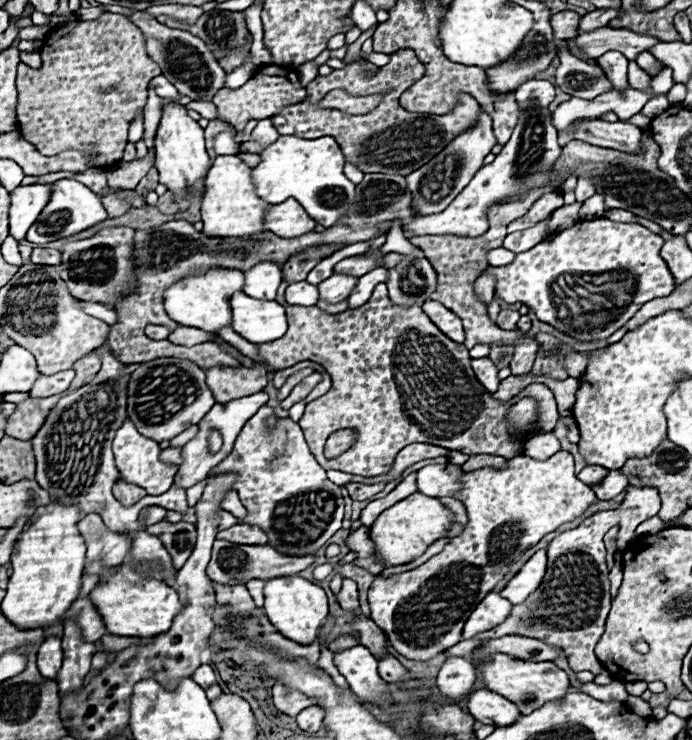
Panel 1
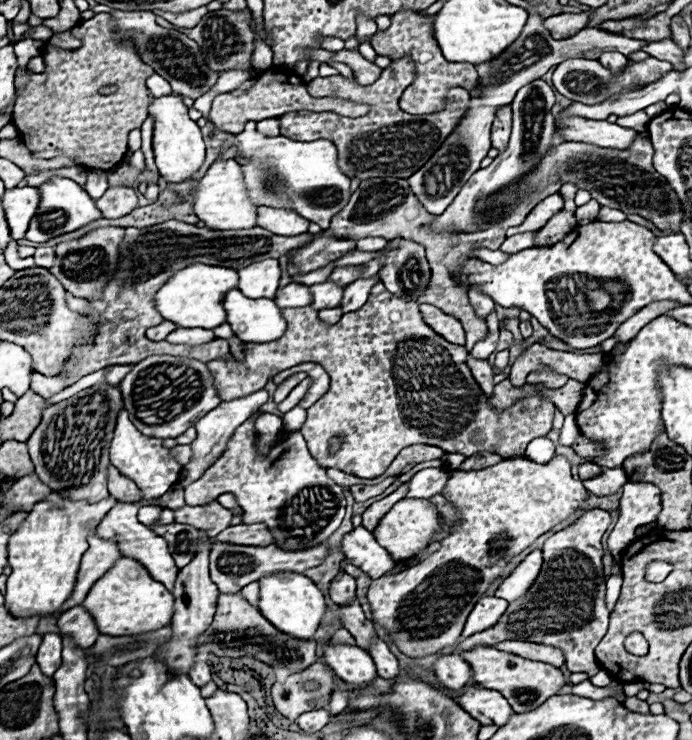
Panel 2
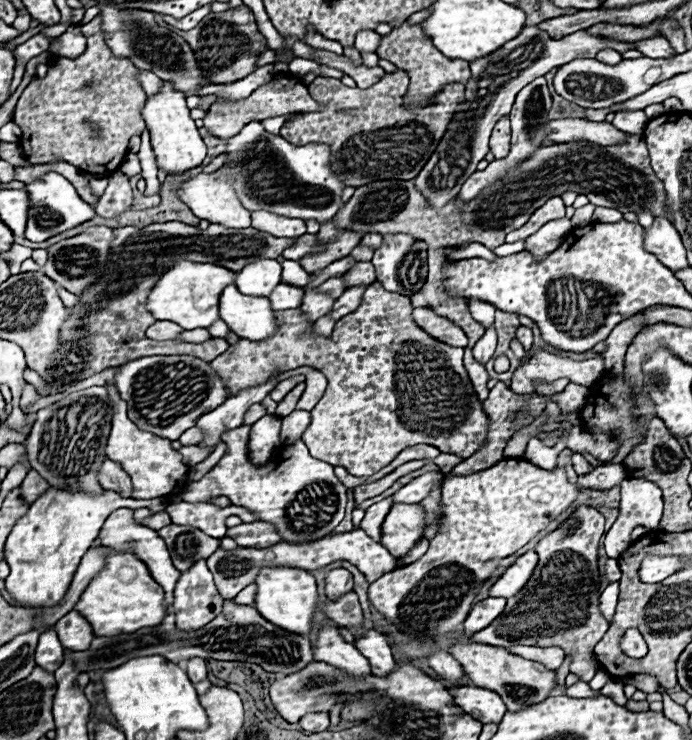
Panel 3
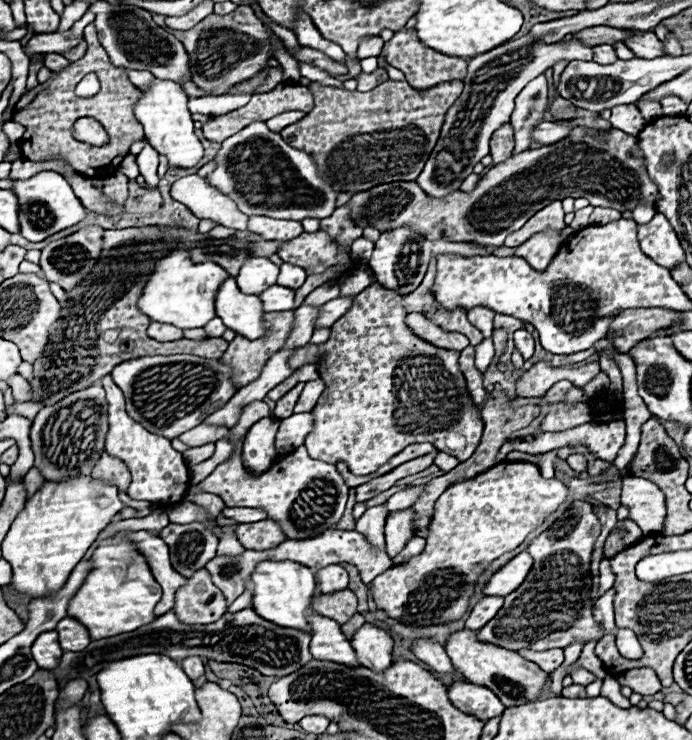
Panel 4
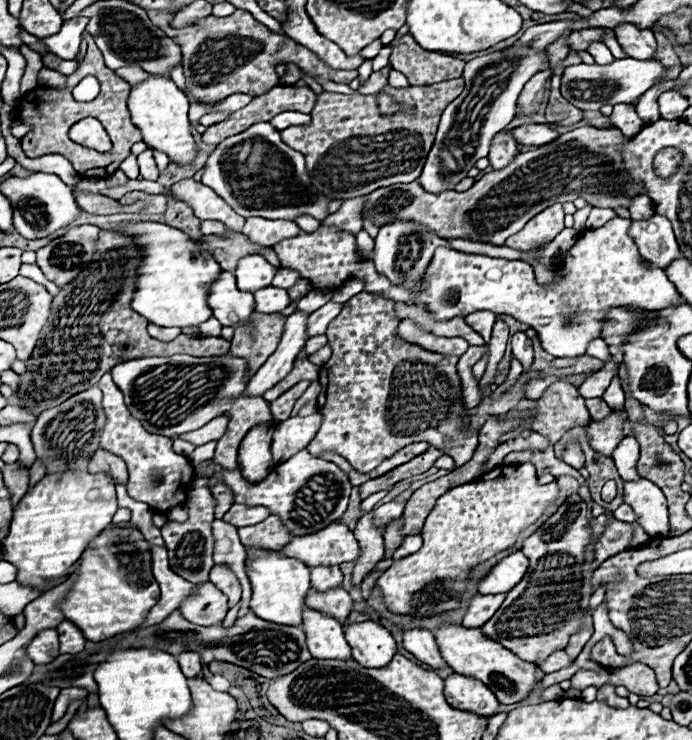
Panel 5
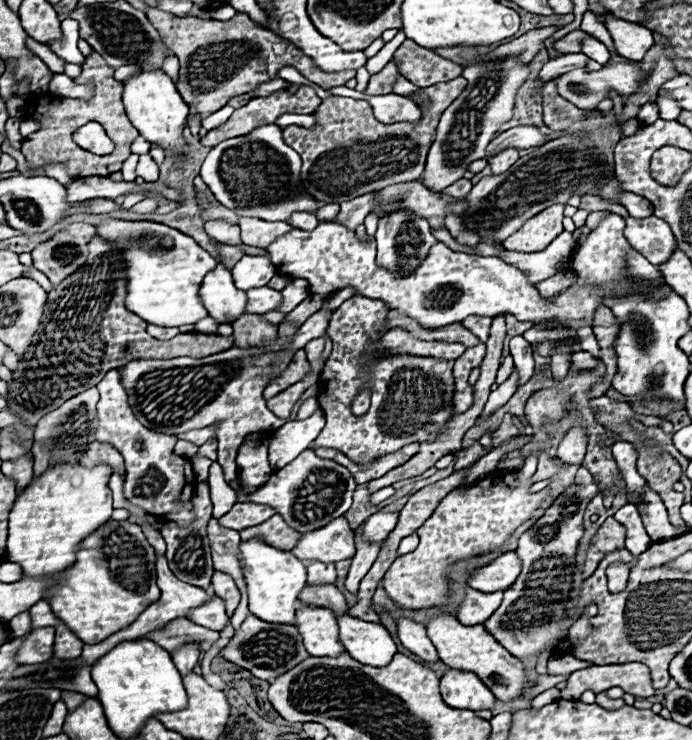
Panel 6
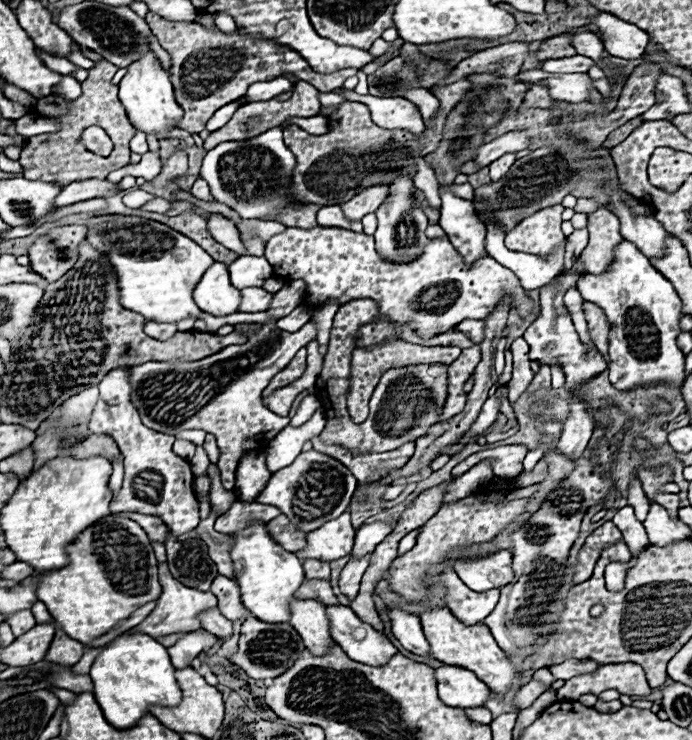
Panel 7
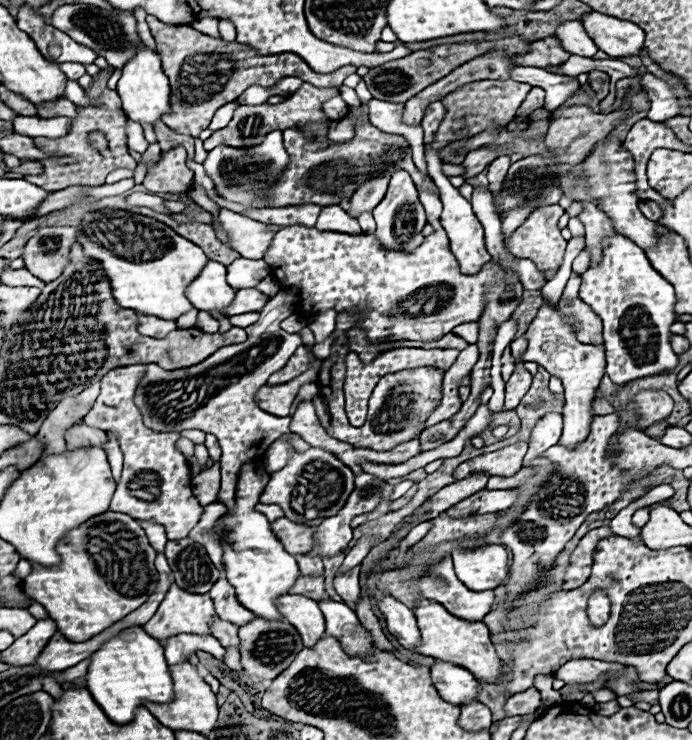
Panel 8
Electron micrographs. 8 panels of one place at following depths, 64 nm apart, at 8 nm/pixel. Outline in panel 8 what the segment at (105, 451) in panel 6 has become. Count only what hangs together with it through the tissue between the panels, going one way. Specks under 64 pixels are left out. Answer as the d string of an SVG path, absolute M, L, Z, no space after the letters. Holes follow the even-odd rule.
M74 424L74 426L70 426L70 428L64 432L64 438L66 438L70 450L82 448L82 446L100 446L100 444L106 440L104 430L90 428L90 426L86 426L86 424Z

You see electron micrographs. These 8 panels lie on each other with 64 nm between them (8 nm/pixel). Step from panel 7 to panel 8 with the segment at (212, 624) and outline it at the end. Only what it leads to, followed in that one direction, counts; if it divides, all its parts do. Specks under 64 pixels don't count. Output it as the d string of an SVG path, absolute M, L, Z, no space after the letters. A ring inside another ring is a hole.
M216 618L216 622L212 624L212 636L218 638L218 642L224 648L236 648L240 650L240 638L238 638L238 626L230 624L230 622L222 622L220 618Z

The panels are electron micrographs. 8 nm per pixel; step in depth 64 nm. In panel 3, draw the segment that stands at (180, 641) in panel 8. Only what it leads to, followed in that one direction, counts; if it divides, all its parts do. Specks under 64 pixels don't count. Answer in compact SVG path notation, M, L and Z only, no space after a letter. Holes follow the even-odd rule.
M190 658L186 662L186 672L188 672L190 680L196 684L206 678L206 662L202 658Z

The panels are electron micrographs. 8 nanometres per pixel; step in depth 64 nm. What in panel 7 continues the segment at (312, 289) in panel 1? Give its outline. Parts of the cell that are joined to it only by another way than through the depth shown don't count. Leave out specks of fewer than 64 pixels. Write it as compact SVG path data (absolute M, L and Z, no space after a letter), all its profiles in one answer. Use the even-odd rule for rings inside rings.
M246 288L246 290L242 290L240 312L264 312L272 298L274 298L274 294L266 292L262 288Z

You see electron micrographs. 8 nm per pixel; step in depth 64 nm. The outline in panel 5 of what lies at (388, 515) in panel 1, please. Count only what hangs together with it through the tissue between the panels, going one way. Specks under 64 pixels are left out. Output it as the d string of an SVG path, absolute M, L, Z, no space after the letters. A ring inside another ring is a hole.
M402 518L392 522L384 534L384 546L386 546L386 554L394 554L394 550L402 544L402 534L398 534L398 530L402 528Z

